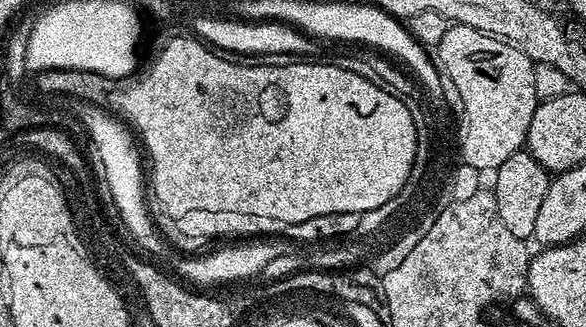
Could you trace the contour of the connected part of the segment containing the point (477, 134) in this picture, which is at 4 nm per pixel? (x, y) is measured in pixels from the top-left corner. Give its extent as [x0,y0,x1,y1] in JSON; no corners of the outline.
[436,24,540,170]

